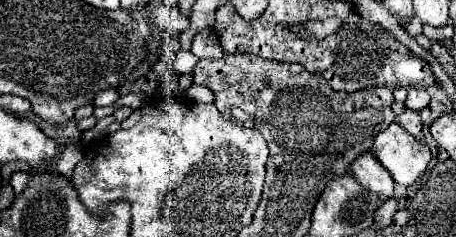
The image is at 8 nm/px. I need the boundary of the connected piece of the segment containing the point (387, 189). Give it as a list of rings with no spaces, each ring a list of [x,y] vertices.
[[[371,151],[363,153],[363,157],[357,157],[351,163],[351,171],[365,189],[369,189],[371,193],[377,193],[383,201],[393,197],[395,183],[391,181],[391,175],[387,173],[387,169],[379,167],[375,157],[371,157]]]

